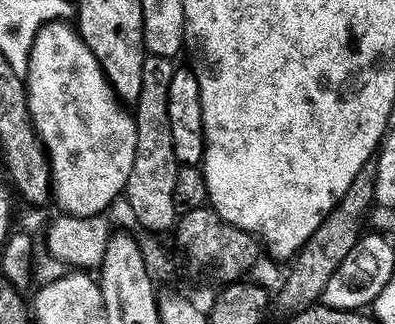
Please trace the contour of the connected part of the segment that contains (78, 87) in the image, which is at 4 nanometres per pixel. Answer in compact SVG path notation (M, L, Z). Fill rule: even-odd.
M55 21L44 26L37 35L33 45L33 51L29 61L29 73L26 78L28 88L29 109L33 124L42 140L48 157L50 158L50 167L52 171L52 190L53 200L58 203L63 214L72 215L80 218L92 218L103 216L104 212L118 197L122 197L129 183L134 160L136 159L136 146L138 144L138 131L135 116L127 109L114 93L114 89L107 81L107 77L103 73L103 69L99 65L99 61L93 55L91 49L84 43L81 34L66 21Z

